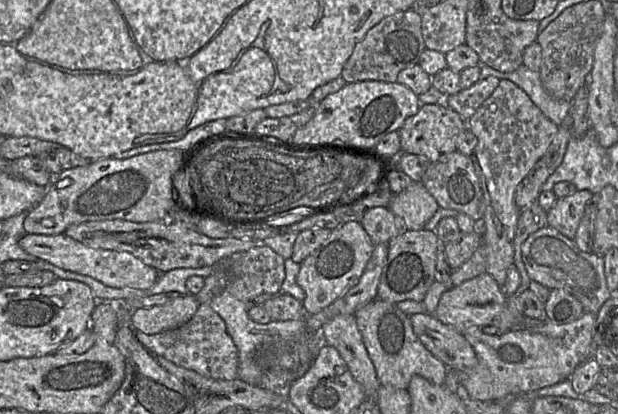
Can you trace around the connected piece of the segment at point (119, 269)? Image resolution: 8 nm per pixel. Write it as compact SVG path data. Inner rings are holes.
M65 233L58 235L27 234L18 245L35 258L48 262L58 268L90 276L106 286L113 288L130 287L148 290L157 282L160 273L153 267L129 252L119 252L105 249L94 249L74 240Z

